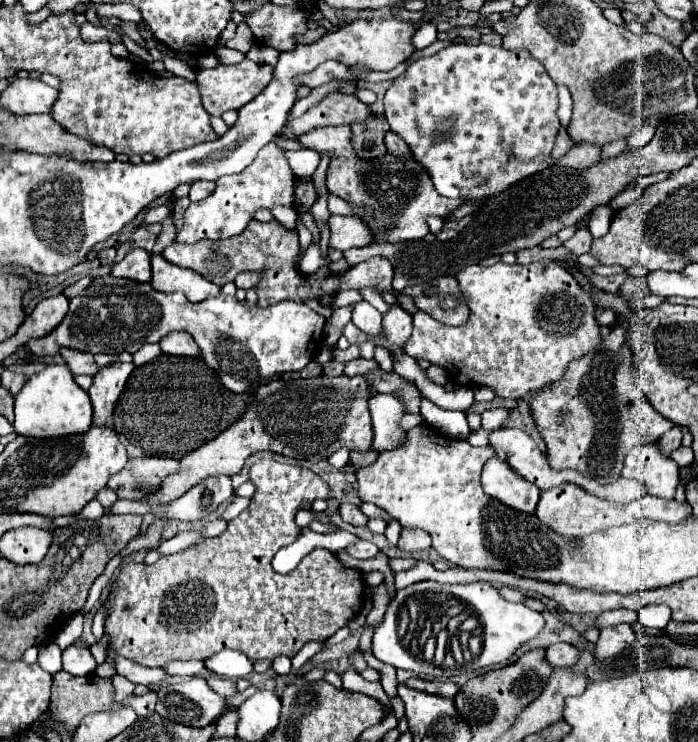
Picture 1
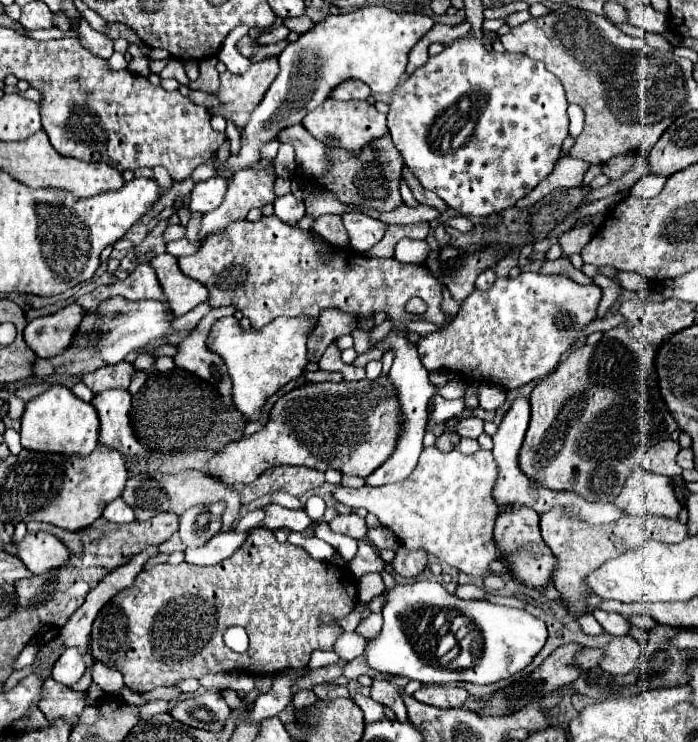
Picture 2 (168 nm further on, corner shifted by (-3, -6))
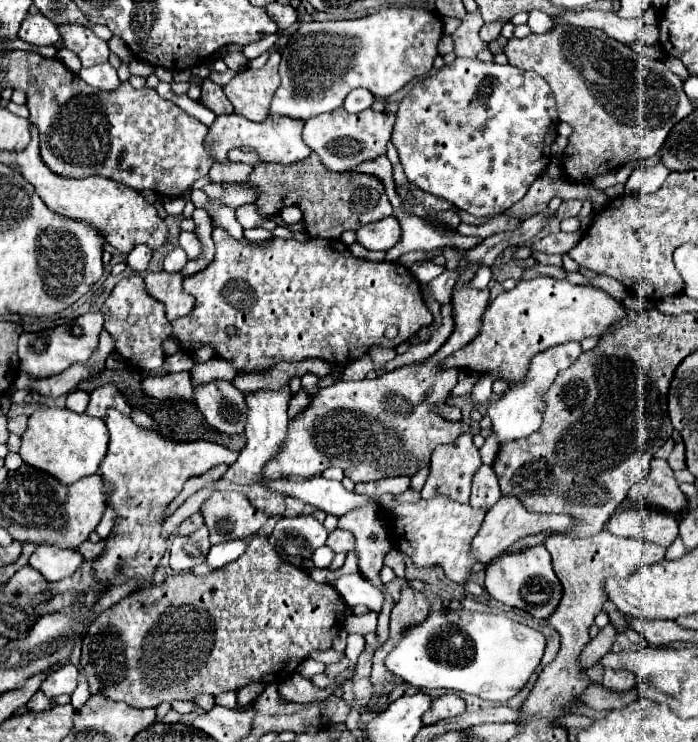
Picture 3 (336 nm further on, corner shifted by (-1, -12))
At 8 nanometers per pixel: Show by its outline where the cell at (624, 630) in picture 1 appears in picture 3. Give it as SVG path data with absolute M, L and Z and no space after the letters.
M606 668L604 670L604 680L602 684L614 692L626 692L630 688L634 688L636 680L634 680L634 674L632 672L626 672L626 670L612 670L612 668Z

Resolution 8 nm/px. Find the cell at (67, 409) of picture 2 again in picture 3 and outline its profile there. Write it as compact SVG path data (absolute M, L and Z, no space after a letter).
M40 408L28 418L28 430L22 436L22 446L20 446L20 456L24 464L42 470L62 484L74 484L84 476L96 474L108 448L108 428L102 420L90 418L88 414L74 414L68 408Z

